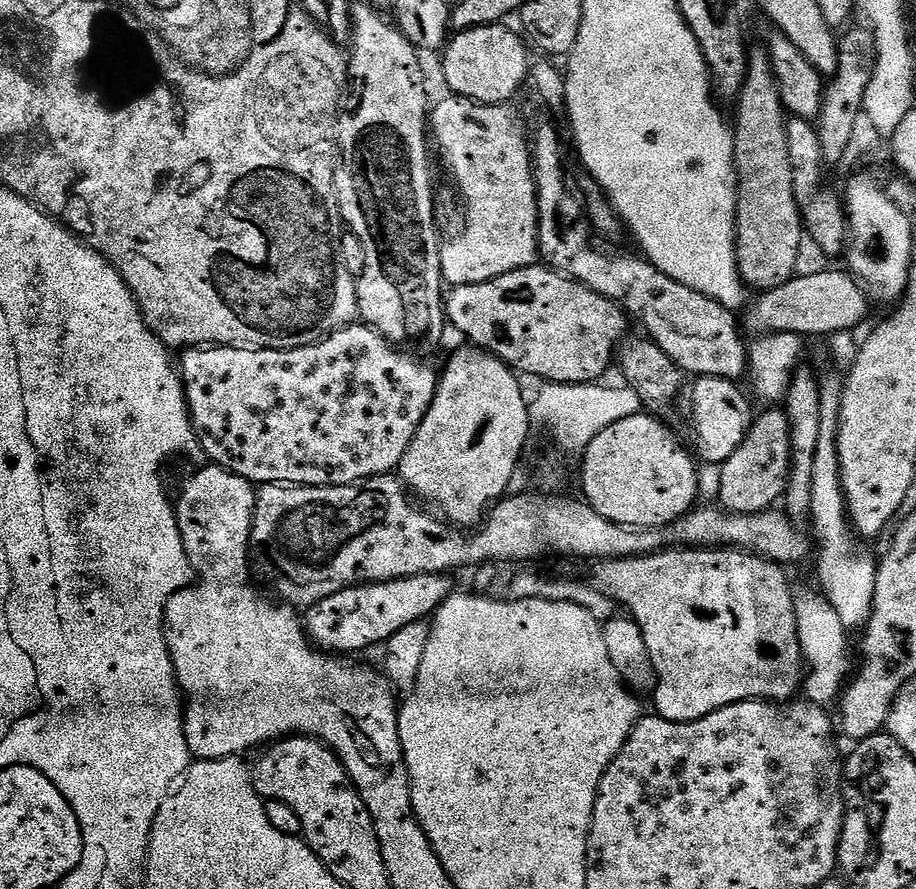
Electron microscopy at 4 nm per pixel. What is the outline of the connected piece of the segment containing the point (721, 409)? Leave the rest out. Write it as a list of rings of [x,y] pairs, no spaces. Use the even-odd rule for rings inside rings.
[[[701,376],[693,384],[696,384],[692,388],[692,428],[696,431],[697,452],[695,455],[713,466],[725,464],[730,454],[734,454],[734,450],[742,446],[748,429],[752,426],[754,411],[748,405],[739,383],[717,376]]]

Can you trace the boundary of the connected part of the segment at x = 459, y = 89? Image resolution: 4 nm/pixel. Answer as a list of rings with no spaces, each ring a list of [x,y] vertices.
[[[503,23],[487,24],[477,28],[468,28],[465,32],[456,32],[447,41],[443,49],[444,80],[448,83],[447,91],[454,96],[465,96],[479,104],[507,104],[512,95],[519,90],[530,76],[529,45],[519,31],[511,32]]]

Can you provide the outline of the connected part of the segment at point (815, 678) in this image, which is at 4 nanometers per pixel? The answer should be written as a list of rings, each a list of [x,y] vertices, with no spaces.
[[[819,591],[799,593],[795,597],[795,603],[800,651],[808,671],[802,685],[803,695],[816,704],[835,705],[842,689],[850,680],[848,671],[852,668],[852,656],[848,653],[849,629],[842,626],[834,606],[830,606],[828,599]]]

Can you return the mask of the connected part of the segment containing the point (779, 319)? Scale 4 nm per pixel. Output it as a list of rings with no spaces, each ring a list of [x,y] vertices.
[[[812,272],[809,276],[797,274],[781,288],[761,291],[757,295],[760,297],[753,304],[751,301],[747,305],[747,331],[756,332],[755,334],[793,332],[801,338],[831,338],[838,332],[856,330],[868,316],[870,297],[855,276],[844,272]]]

